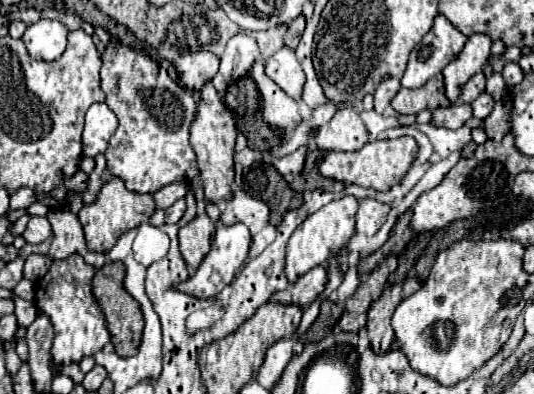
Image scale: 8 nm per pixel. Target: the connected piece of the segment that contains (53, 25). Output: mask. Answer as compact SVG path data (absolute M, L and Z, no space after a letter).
M39 19L37 23L29 25L23 43L33 59L55 61L63 55L67 47L67 33L69 29L57 19Z

